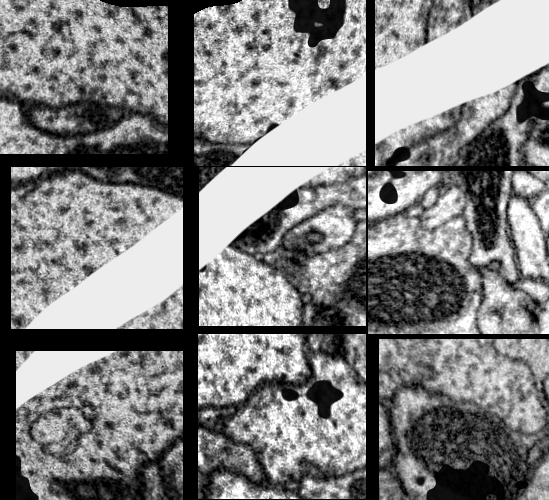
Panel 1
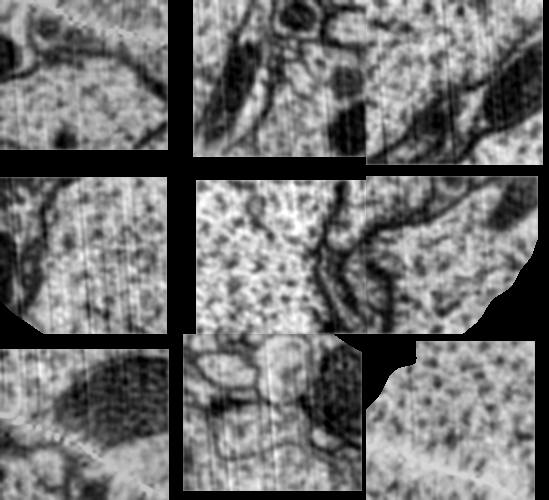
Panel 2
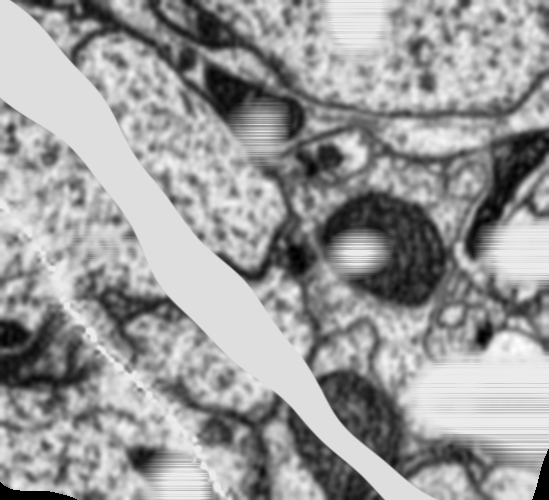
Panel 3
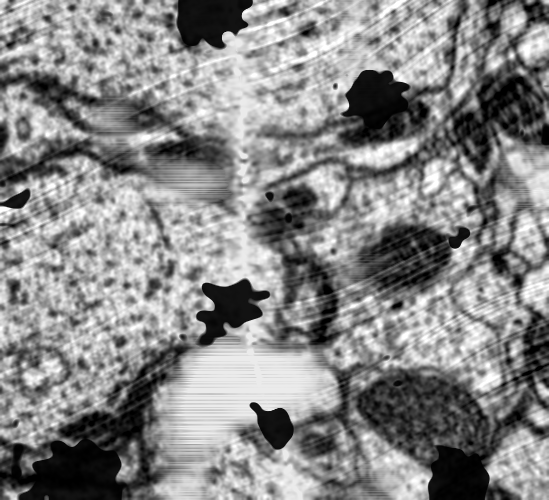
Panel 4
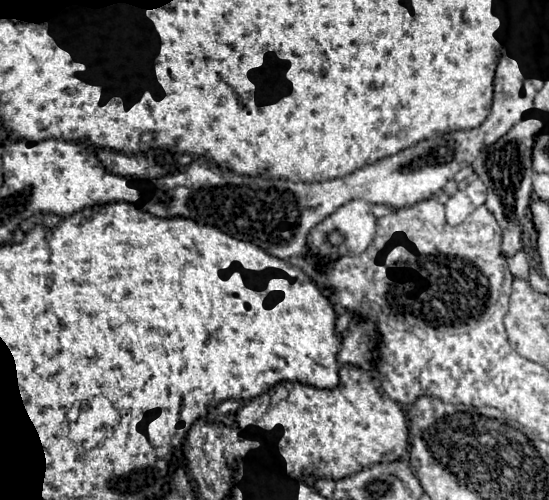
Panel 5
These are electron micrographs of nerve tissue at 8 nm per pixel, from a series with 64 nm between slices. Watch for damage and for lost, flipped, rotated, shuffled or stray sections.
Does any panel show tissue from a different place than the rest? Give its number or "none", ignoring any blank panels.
none

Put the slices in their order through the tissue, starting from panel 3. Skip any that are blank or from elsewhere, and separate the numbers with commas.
3, 1, 5, 4, 2

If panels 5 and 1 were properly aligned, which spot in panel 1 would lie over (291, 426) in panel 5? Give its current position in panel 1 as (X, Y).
(277, 432)

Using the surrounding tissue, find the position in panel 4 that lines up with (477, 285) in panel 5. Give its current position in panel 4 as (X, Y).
(439, 253)

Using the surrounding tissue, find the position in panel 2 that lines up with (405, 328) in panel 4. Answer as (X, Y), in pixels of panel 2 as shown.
(30, 362)

